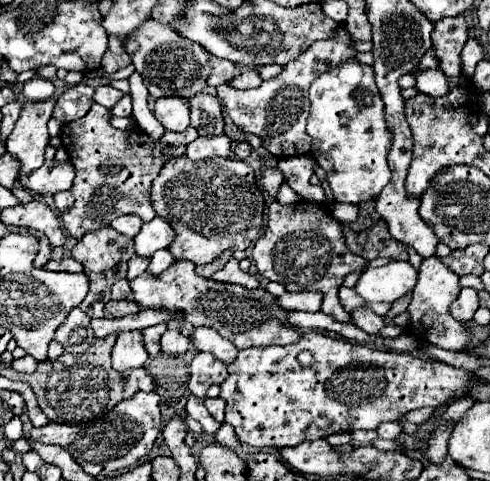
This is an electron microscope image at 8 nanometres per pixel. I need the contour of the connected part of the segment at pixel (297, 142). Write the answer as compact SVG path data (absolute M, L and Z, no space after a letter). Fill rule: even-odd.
M345 25L341 29L335 29L333 37L327 41L317 41L311 45L301 57L295 61L287 63L283 71L269 79L263 81L255 89L233 89L229 85L219 85L217 87L217 97L221 99L227 115L233 119L233 123L257 137L261 137L263 145L275 155L275 157L293 157L293 155L307 155L311 151L311 137L305 131L305 123L309 117L309 101L307 101L307 89L311 87L311 81L325 73L327 69L333 69L335 65L355 57L355 49L351 47L353 39L347 33Z

